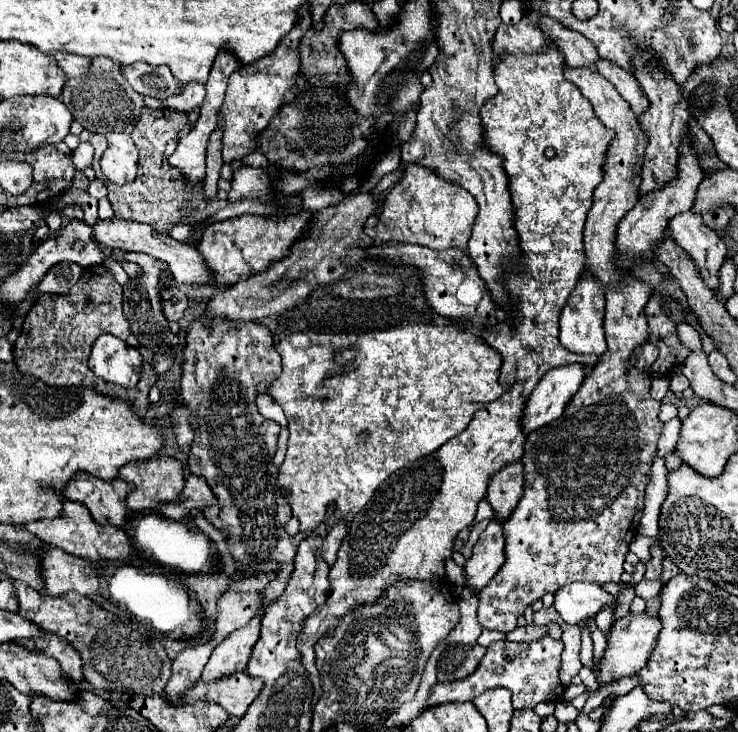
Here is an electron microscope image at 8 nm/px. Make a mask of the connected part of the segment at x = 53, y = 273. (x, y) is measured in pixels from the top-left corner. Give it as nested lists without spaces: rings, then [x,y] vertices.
[[[66,262],[56,264],[42,278],[40,290],[50,294],[66,294],[78,282],[80,274],[82,274],[82,268],[78,264],[66,264]]]

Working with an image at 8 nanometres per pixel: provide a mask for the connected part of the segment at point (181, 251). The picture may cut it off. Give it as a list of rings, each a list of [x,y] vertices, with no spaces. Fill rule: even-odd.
[[[118,218],[98,220],[94,224],[94,236],[96,236],[96,240],[102,246],[106,246],[110,250],[144,252],[144,254],[150,254],[150,256],[166,262],[172,268],[172,276],[174,276],[176,282],[182,282],[182,284],[200,284],[200,286],[214,286],[216,284],[214,282],[214,276],[212,276],[212,270],[206,266],[206,262],[204,262],[204,258],[202,258],[202,254],[198,252],[196,246],[184,244],[184,242],[176,242],[170,236],[156,232],[148,224],[138,224],[138,222],[118,220]]]

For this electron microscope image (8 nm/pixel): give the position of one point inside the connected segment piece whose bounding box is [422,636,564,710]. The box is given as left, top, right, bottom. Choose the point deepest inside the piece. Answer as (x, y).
(530, 671)

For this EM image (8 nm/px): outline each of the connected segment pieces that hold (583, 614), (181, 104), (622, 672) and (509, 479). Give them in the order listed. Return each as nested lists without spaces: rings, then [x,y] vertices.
[[[572,582],[556,592],[554,608],[564,622],[578,624],[582,618],[594,618],[614,602],[614,596],[596,582]]]
[[[186,84],[182,94],[178,96],[178,102],[168,102],[164,106],[188,114],[188,112],[192,112],[194,108],[198,108],[204,102],[204,96],[206,96],[206,90],[204,90],[202,84]]]
[[[630,614],[626,616],[626,620],[616,620],[608,632],[608,644],[606,650],[600,658],[598,670],[600,670],[600,682],[602,684],[612,684],[620,678],[626,676],[634,676],[640,672],[640,668],[644,668],[644,664],[648,662],[648,656],[652,652],[652,644],[656,644],[656,636],[660,632],[660,620],[644,614]]]
[[[520,462],[508,464],[496,476],[492,476],[488,484],[486,500],[494,510],[494,520],[506,522],[506,518],[512,514],[512,510],[520,502],[520,496],[524,492],[522,484],[524,484],[524,478],[522,478]]]

